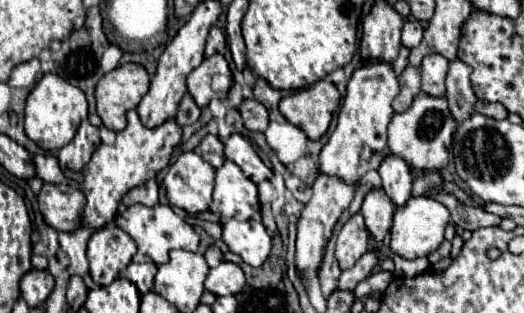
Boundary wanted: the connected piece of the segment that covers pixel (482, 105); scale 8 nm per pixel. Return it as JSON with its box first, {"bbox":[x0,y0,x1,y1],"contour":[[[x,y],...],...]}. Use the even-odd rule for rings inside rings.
{"bbox":[476,100,508,120],"contour":[[[478,100],[478,102],[476,102],[476,110],[478,110],[480,114],[484,114],[484,116],[494,118],[494,120],[504,120],[504,118],[508,116],[506,108],[504,108],[502,104],[498,104],[498,102],[490,104],[490,102],[482,102],[482,100]]]}

